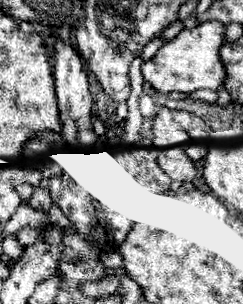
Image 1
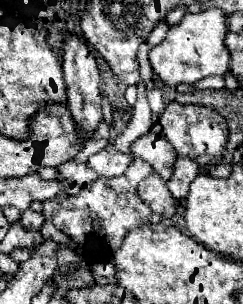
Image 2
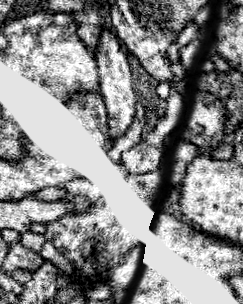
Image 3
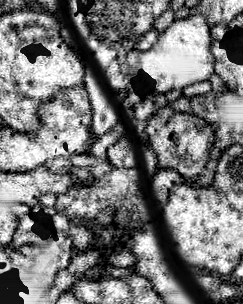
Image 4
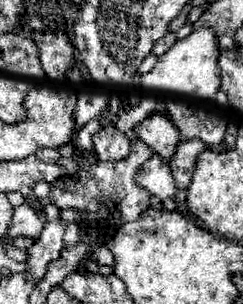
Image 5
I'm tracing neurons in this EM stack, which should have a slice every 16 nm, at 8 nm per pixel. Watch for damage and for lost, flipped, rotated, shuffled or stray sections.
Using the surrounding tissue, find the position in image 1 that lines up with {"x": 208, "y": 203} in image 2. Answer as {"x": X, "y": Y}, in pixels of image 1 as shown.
{"x": 226, "y": 159}

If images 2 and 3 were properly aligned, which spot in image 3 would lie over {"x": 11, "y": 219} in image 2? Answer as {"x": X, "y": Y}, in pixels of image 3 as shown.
{"x": 11, "y": 241}

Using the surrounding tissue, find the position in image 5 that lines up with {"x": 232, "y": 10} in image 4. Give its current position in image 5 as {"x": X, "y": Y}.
{"x": 241, "y": 16}

